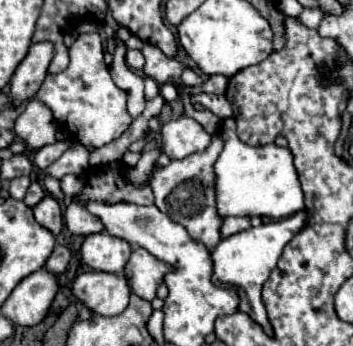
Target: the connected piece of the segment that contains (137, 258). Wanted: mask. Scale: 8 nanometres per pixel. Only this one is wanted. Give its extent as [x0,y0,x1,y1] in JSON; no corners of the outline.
[124,247,174,300]

